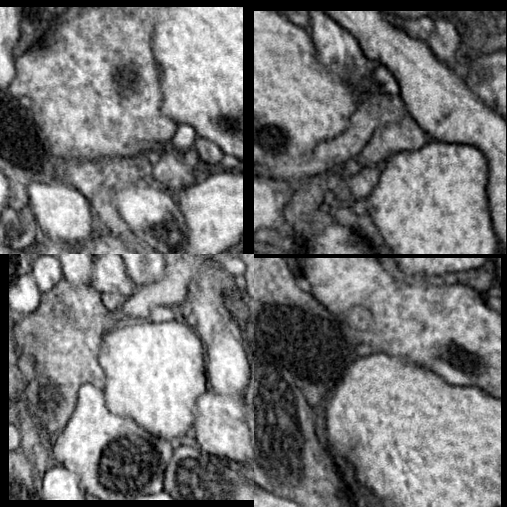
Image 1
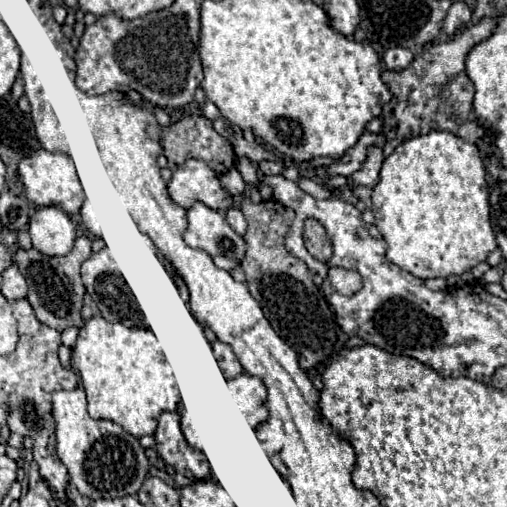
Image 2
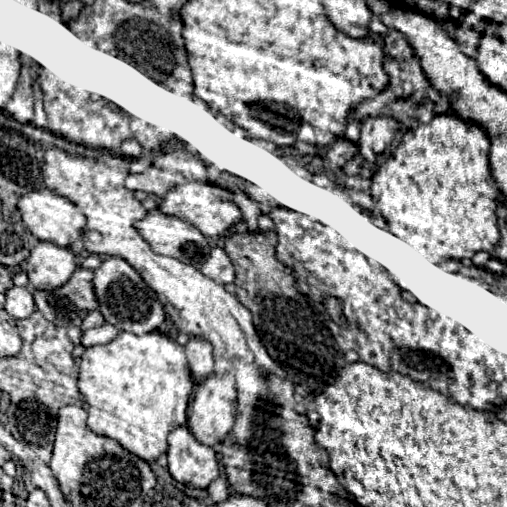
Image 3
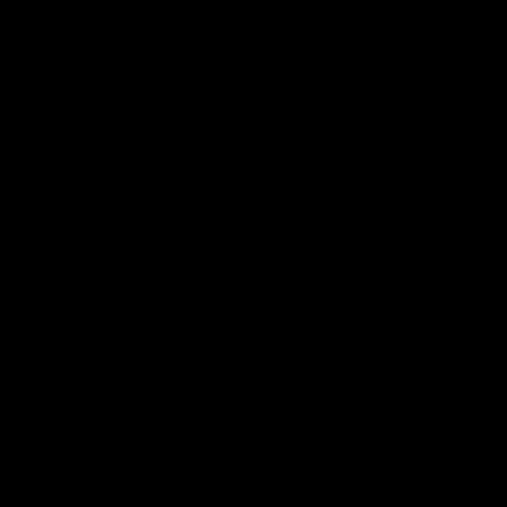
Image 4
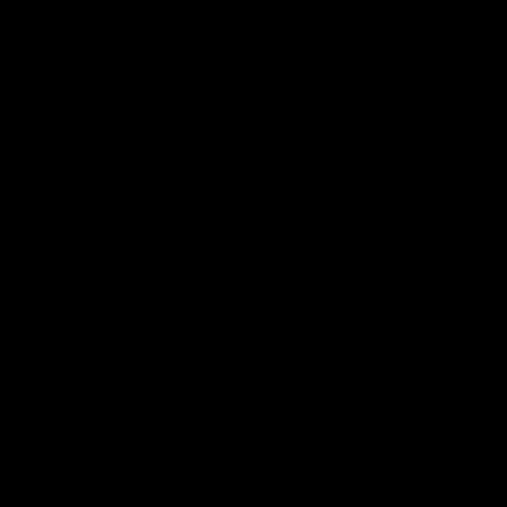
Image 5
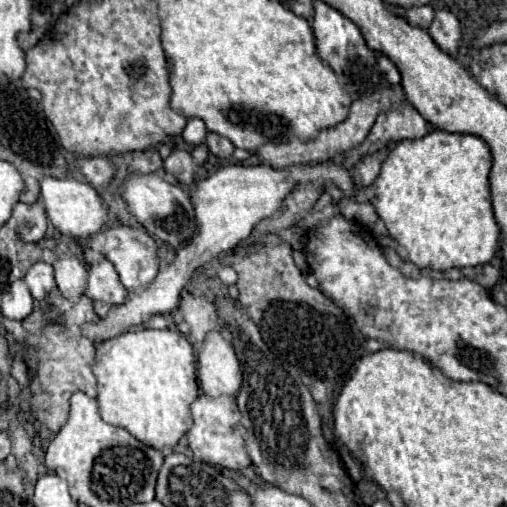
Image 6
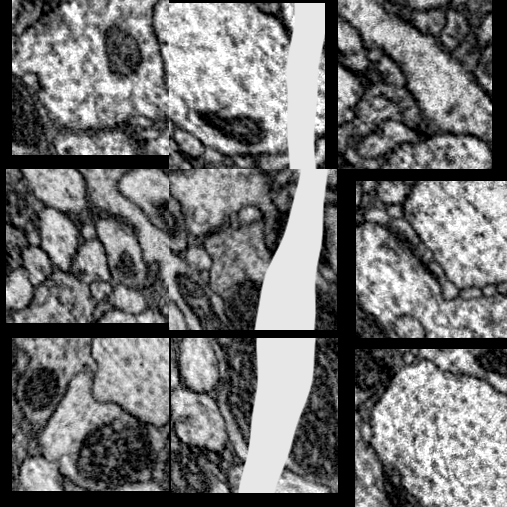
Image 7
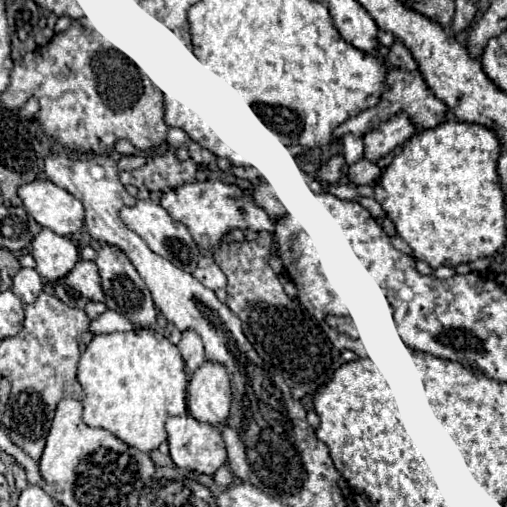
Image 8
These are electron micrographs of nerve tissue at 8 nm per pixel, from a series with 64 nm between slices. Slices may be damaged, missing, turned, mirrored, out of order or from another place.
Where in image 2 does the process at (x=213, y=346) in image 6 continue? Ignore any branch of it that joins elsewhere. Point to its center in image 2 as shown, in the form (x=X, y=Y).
(x=244, y=402)

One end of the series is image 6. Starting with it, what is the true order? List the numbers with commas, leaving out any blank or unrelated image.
6, 1, 7, 8, 3, 2

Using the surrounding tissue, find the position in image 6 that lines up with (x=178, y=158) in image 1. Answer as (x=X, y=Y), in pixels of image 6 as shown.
(x=189, y=151)

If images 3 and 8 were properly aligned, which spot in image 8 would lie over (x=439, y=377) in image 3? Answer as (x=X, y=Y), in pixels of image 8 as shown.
(x=460, y=351)

